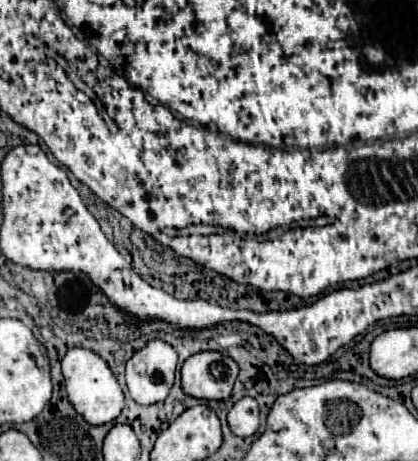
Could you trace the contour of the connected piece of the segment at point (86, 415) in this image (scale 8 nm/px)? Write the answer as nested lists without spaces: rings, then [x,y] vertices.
[[[72,348],[62,360],[62,374],[66,380],[68,400],[74,406],[74,410],[92,426],[102,426],[108,422],[114,422],[122,408],[124,408],[124,394],[118,386],[114,374],[110,372],[108,364],[94,352],[84,348]]]

